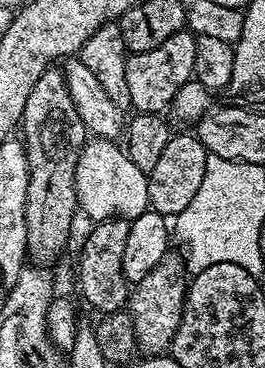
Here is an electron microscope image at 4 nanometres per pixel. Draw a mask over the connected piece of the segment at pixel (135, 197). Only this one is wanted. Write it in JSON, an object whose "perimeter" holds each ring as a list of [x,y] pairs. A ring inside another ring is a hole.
{"perimeter":[[[87,139],[76,168],[76,194],[79,211],[92,221],[134,219],[149,209],[147,173],[140,170],[121,143]]]}

